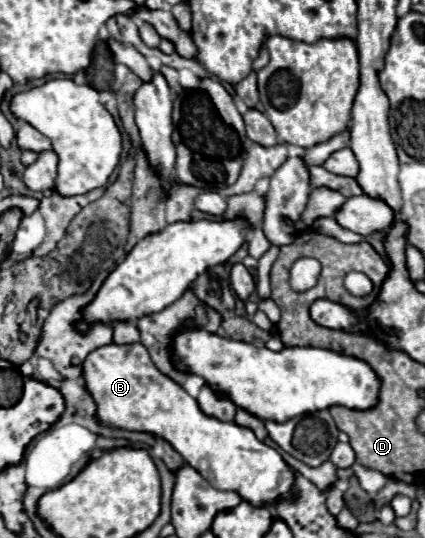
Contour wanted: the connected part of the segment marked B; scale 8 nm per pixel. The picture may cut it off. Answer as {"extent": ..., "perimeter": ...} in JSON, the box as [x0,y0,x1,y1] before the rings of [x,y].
{"extent":[82,343,294,505],"perimeter":[[[110,343],[92,351],[82,363],[82,377],[86,391],[96,403],[96,419],[100,425],[150,433],[168,441],[210,485],[222,491],[236,491],[252,505],[268,505],[292,495],[294,473],[280,453],[258,441],[246,427],[206,417],[198,409],[196,399],[156,369],[142,343]]]}

